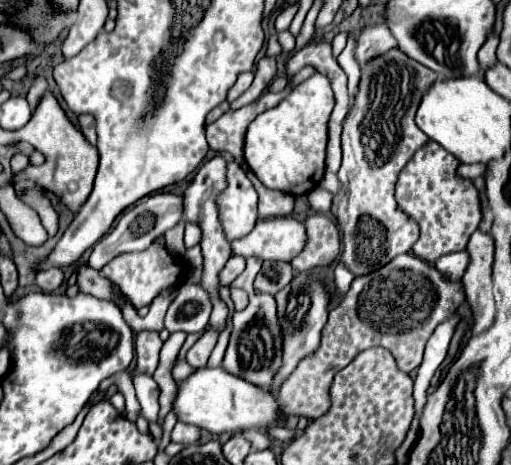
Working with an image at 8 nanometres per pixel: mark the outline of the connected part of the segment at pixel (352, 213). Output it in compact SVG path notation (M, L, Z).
M399 47L371 59L361 69L359 91L343 121L343 163L337 173L347 205L331 205L331 213L343 233L341 261L353 275L365 275L389 263L393 257L409 253L419 239L419 227L397 207L393 189L401 167L405 167L413 153L429 143L429 137L415 123L415 113L425 89L439 79L435 71L409 59Z

